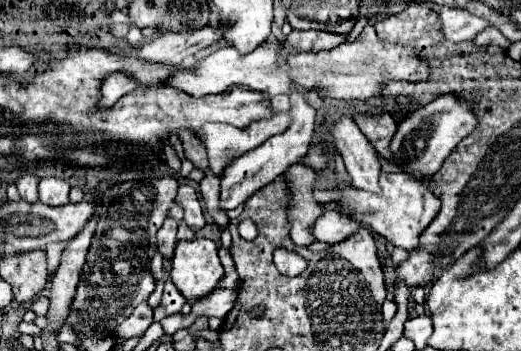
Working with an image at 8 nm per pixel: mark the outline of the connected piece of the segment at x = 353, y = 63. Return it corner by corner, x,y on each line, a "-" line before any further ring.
365,26
361,36
351,44
341,44
333,50
321,52
289,54
287,60
279,54
279,50
267,46
259,46
251,54
239,54
239,50
233,46
221,46
207,58
195,62
193,68
173,72
163,86
177,88
195,98
221,94
233,86
277,96
289,92
289,82
297,82
297,86
309,86
309,90
319,88
321,96
337,100
367,100
375,94
381,94
381,86
389,80
427,80
427,70
427,64
413,48
385,44
377,38
373,26

